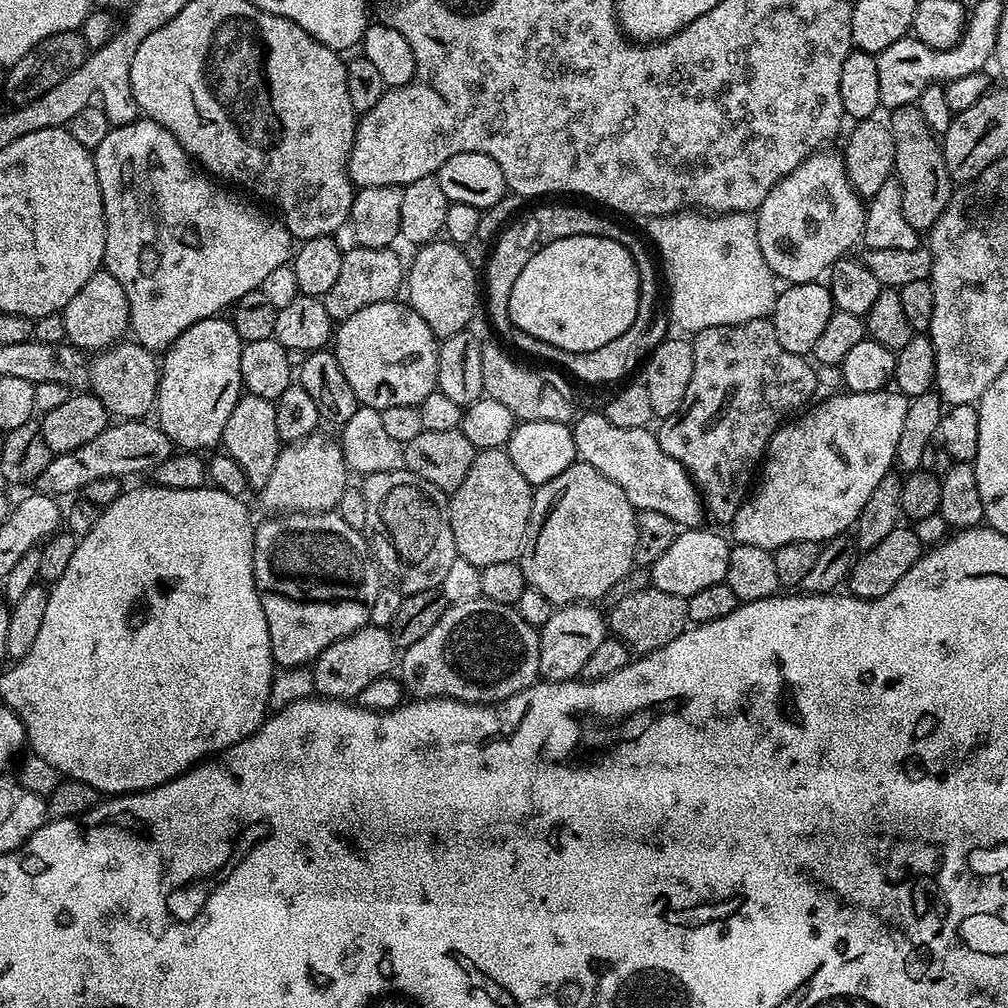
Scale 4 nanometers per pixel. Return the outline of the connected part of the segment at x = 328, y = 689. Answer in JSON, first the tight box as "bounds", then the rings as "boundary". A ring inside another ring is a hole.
{"bounds":[311,626,398,701],"boundary":[[[369,626],[359,628],[354,634],[343,636],[338,642],[326,646],[311,665],[314,686],[321,697],[329,700],[351,701],[370,682],[389,675],[398,660],[398,649],[388,628]]]}

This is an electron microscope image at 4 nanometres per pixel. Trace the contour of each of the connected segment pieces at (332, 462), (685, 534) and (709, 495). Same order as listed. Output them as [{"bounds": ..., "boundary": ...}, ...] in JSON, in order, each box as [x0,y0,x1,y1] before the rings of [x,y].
[{"bounds":[259,430,350,514],"boundary":[[[317,430],[311,436],[300,441],[285,443],[278,454],[278,462],[274,462],[274,471],[264,488],[259,489],[260,504],[268,514],[283,514],[286,512],[331,512],[335,509],[338,498],[342,498],[342,490],[350,486],[350,469],[344,461],[344,455],[339,443],[328,436],[323,436],[323,431]]]},{"bounds":[650,526,730,597],"boundary":[[[708,526],[681,531],[674,538],[674,543],[663,552],[662,558],[650,565],[651,587],[690,597],[698,594],[698,590],[706,590],[706,586],[723,584],[726,566],[730,566],[730,540],[727,535],[724,536],[711,532]]]},{"bounds":[655,318,817,526],"boundary":[[[768,318],[730,326],[710,326],[695,333],[691,345],[694,350],[694,374],[690,374],[686,398],[682,398],[682,406],[677,412],[659,421],[660,428],[655,429],[656,440],[665,456],[682,462],[682,466],[691,474],[693,482],[700,489],[707,515],[711,519],[713,516],[724,526],[731,526],[753,487],[770,438],[789,417],[799,413],[815,394],[817,369],[805,357],[790,354],[790,350],[785,350],[778,343],[778,334],[774,334],[774,326]]]}]

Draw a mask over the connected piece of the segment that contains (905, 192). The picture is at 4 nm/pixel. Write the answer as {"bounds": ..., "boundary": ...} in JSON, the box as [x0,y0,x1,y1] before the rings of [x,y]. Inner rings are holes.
{"bounds":[886,103,954,233],"boundary":[[[915,103],[892,110],[886,123],[894,134],[894,176],[902,190],[902,214],[906,214],[906,222],[910,222],[916,232],[927,233],[938,222],[942,210],[946,210],[954,191],[954,181],[946,170],[941,141],[932,133],[930,126],[926,126],[922,110]]]}

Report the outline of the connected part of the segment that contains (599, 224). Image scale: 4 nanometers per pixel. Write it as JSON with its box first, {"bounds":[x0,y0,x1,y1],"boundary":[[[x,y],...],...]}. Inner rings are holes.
{"bounds":[482,204,658,384],"boundary":[[[548,204],[538,206],[528,211],[524,216],[514,221],[498,238],[492,254],[486,264],[486,272],[482,274],[482,284],[486,286],[486,308],[492,320],[493,326],[502,336],[512,335],[512,340],[524,352],[537,356],[540,360],[549,360],[552,364],[561,364],[572,376],[585,380],[588,384],[610,384],[624,377],[634,366],[635,354],[640,346],[646,330],[651,326],[658,302],[658,280],[656,267],[646,248],[647,243],[627,232],[620,224],[611,220],[611,215],[602,216],[588,208],[574,206],[572,204]],[[566,237],[602,237],[610,238],[622,246],[634,258],[634,266],[639,272],[639,302],[638,314],[625,334],[619,335],[606,346],[598,346],[598,350],[590,350],[584,356],[568,356],[570,350],[562,350],[558,346],[550,346],[550,342],[542,342],[525,332],[517,332],[509,317],[510,293],[514,288],[515,279],[522,272],[526,262],[544,246]]]}

